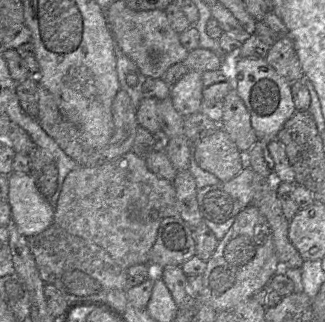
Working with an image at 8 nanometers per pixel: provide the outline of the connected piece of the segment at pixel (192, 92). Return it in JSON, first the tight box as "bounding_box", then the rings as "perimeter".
{"bounding_box":[171,70,203,117],"perimeter":[[[189,70],[171,85],[173,106],[184,117],[200,111],[203,100],[201,77],[202,72]]]}

